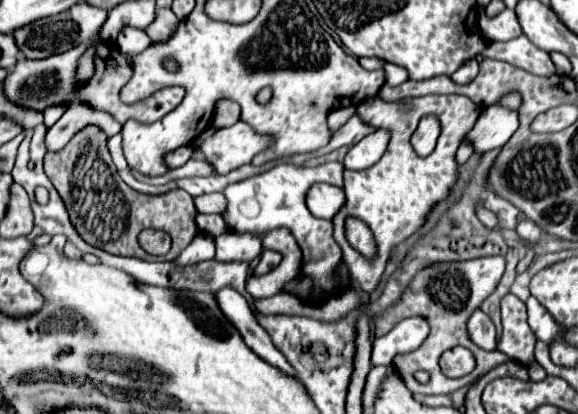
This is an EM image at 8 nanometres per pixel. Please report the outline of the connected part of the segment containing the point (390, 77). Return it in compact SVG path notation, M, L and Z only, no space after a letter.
M385 63L385 73L387 73L387 85L391 87L409 81L409 73L405 71L405 67L399 67L395 63Z

